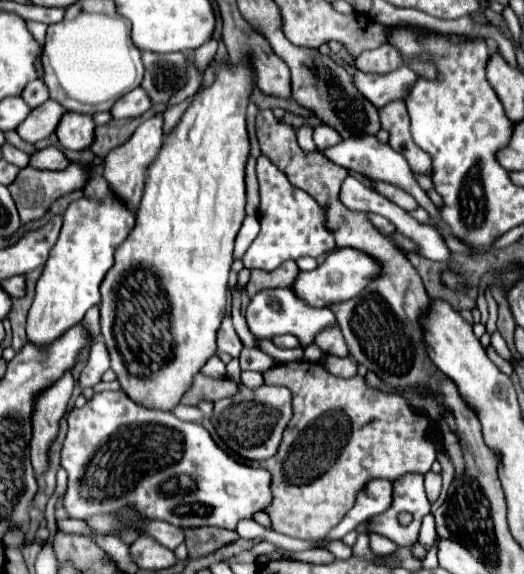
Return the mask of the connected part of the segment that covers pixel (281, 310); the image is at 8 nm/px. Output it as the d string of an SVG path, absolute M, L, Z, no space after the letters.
M269 288L263 292L257 292L245 312L245 320L249 330L259 338L273 338L279 334L295 334L301 338L301 344L307 346L315 340L315 332L333 326L335 316L327 308L311 308L303 304L303 300L295 298L295 294L289 288Z

